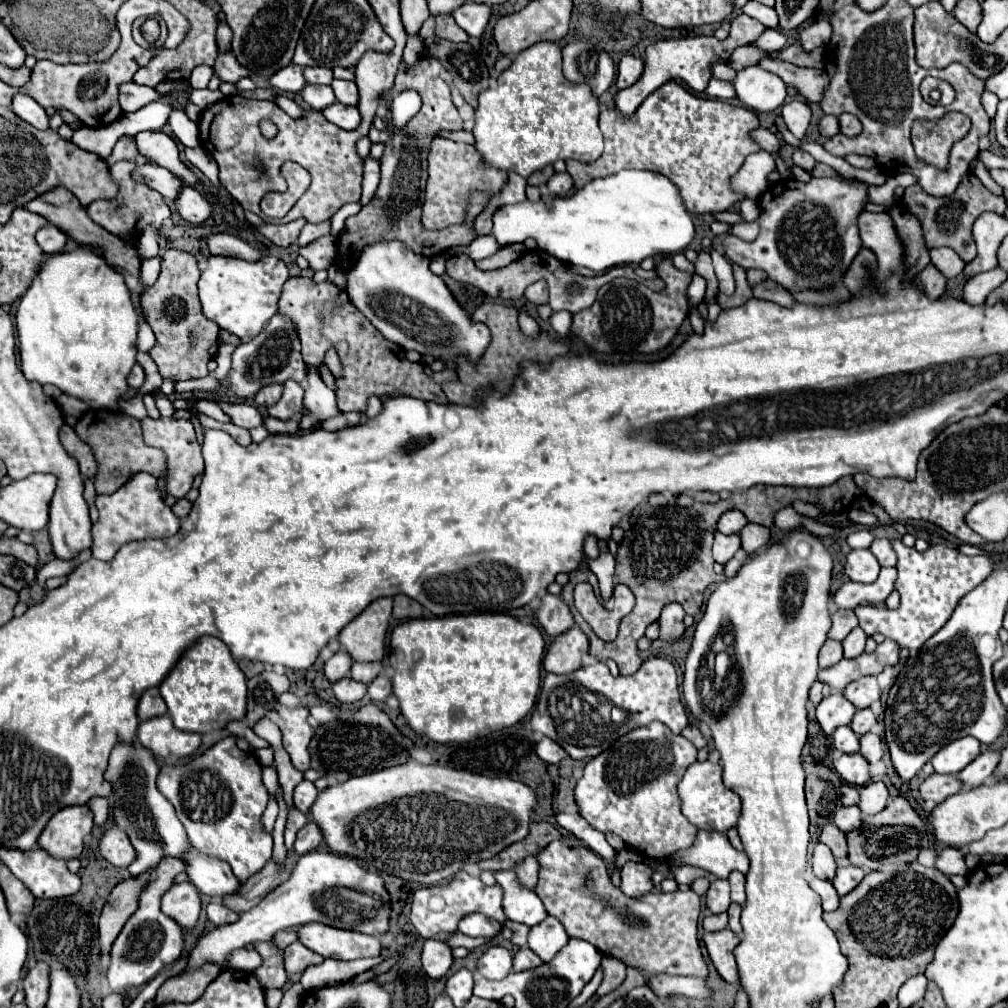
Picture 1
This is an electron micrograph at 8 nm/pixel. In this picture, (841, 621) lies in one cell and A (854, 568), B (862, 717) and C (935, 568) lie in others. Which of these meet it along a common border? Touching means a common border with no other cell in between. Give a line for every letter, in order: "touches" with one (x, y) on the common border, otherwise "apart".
A: apart
B: apart
C: touches (856, 616)

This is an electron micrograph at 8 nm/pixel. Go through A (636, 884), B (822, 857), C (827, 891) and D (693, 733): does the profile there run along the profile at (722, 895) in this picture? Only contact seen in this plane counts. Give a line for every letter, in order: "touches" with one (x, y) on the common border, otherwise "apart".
A: apart
B: apart
C: apart
D: apart

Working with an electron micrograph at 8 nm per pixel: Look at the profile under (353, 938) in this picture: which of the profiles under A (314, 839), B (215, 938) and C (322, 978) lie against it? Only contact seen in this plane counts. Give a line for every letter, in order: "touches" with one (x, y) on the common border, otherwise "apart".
A: apart
B: touches (337, 927)
C: touches (351, 960)

